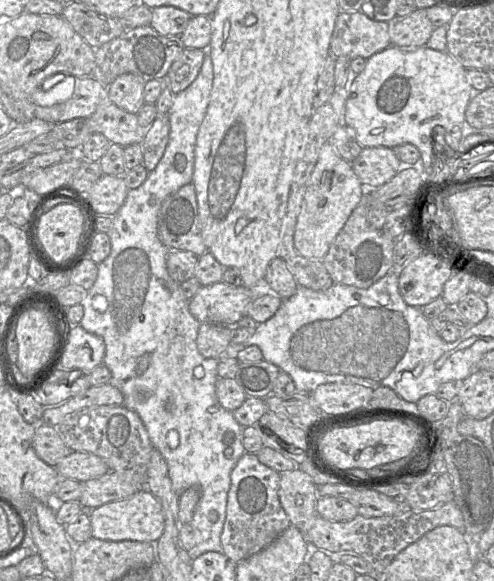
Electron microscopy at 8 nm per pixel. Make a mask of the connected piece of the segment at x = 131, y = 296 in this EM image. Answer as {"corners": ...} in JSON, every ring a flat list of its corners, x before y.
{"corners":[[206,53,197,78,184,91,174,96,173,104,167,113,170,125,170,133,168,144,162,158,160,159,157,166,149,172,147,179,139,187,130,189,128,191,124,204,116,213,114,223,111,229,109,229,107,232,111,242,111,252,105,260,98,264,98,275,96,281,92,287,87,290,86,297,83,298,80,302,84,312,83,317,79,322,79,325,84,330,93,333,103,339,105,344,105,354,102,363,109,369,111,373,111,379,109,383,118,388,123,394,123,405,126,408,134,411,142,420,148,432,153,448,157,449,166,461,173,491,180,496,183,491,189,487,195,486,199,487,201,490,201,498,197,504,193,518,189,522,195,533,195,546,190,551,188,551,191,560,196,559,198,556,205,552,223,552,221,544,221,533,226,518,227,497,231,485,230,475,238,460,246,453,242,442,244,428,236,421,233,412,224,409,219,404,216,396,216,382,218,380,217,367,220,358,205,358,198,351,196,339,201,323,190,313,188,307,190,299,187,299,181,291,180,283,175,282,167,271,166,260,167,254,170,250,161,242,158,235,158,215,162,203,167,197,178,191,182,186,192,183,196,138,210,101,213,78,214,72,212,59,210,55]]}

